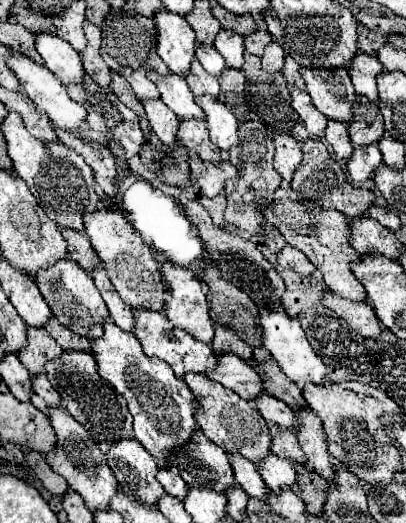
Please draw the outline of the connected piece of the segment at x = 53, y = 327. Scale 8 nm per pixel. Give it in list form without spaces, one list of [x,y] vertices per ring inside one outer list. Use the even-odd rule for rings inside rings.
[[[54,315],[48,319],[44,329],[54,337],[54,341],[62,349],[78,349],[78,351],[90,351],[90,339],[72,333],[68,327],[64,327]]]

